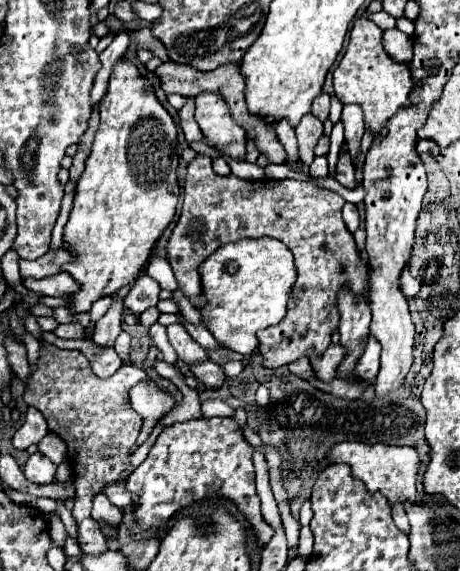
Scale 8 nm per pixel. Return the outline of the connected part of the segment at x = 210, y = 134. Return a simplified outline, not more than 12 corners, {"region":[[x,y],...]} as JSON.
{"region":[[217,94],[195,98],[205,138],[233,160],[245,160],[245,132]]}

